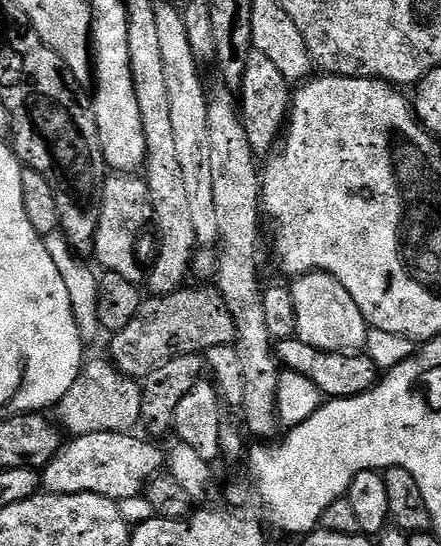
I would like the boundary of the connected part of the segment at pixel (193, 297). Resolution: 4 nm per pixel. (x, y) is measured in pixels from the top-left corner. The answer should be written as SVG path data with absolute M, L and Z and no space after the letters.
M189 286L166 296L145 299L136 316L113 335L109 357L114 366L129 379L144 380L156 368L180 356L205 355L210 346L210 329L214 326L213 300L216 300L214 290Z

